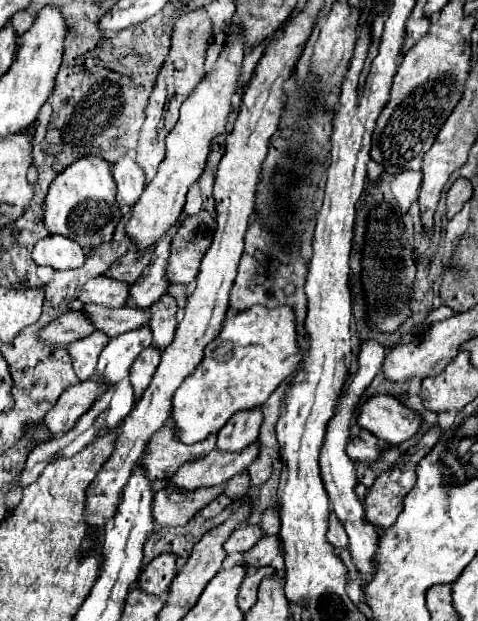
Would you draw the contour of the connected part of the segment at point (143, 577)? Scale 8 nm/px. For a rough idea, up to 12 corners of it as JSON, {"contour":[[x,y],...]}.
{"contour":[[164,553],[144,567],[136,587],[160,597],[176,575],[176,555]]}

